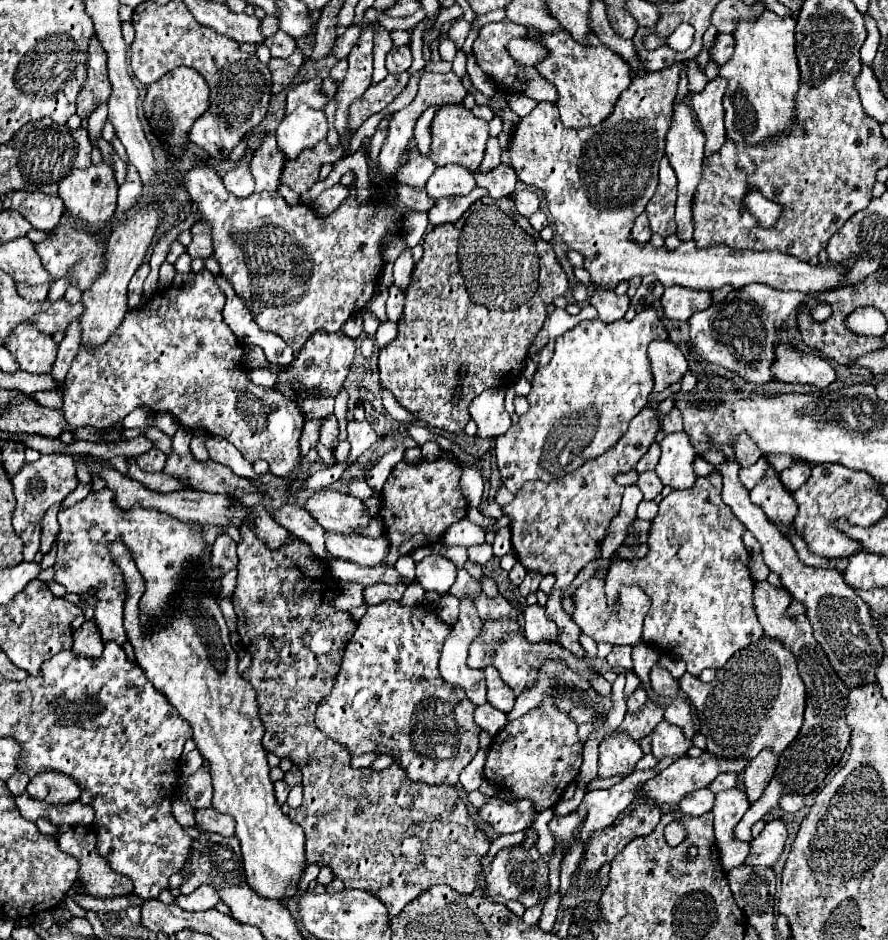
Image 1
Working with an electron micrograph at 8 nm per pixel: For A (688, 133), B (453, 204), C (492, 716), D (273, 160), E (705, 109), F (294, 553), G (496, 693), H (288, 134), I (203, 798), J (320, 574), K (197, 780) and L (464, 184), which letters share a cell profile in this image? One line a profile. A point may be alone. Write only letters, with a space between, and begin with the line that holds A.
A
B
C
D
E
F J
G
H
I K
L

